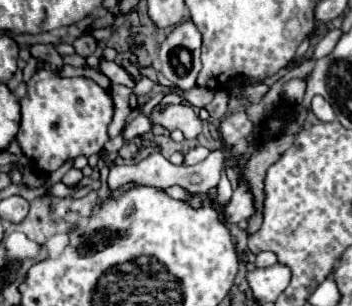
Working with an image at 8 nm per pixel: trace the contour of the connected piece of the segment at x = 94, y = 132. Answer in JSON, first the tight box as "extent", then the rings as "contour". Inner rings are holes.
{"extent":[17,69,115,175],"contour":[[[37,69],[35,75],[27,83],[27,95],[19,101],[21,103],[21,129],[17,133],[19,147],[27,159],[33,161],[35,169],[43,175],[49,175],[57,171],[63,163],[69,159],[75,159],[79,155],[95,155],[103,149],[103,145],[109,141],[107,129],[115,113],[113,97],[107,89],[99,87],[95,81],[87,77],[61,77],[57,71]]]}

